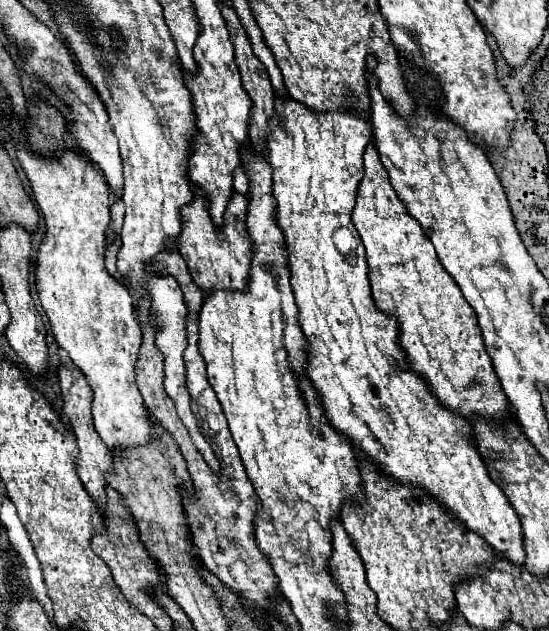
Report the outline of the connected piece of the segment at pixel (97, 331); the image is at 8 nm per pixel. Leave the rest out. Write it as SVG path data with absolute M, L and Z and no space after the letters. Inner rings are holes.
M18 149L16 155L22 163L22 169L26 171L26 177L32 183L36 203L46 221L46 237L38 249L36 259L38 299L42 303L44 313L48 315L56 343L68 353L72 363L86 375L88 385L94 391L92 415L96 431L112 455L124 449L148 445L154 439L152 437L154 425L138 391L134 371L142 345L142 329L136 321L128 289L120 281L116 281L104 267L104 251L108 247L106 229L110 227L108 183L104 181L100 169L90 165L80 155L74 155L72 151L64 151L58 159L44 159L26 149Z

